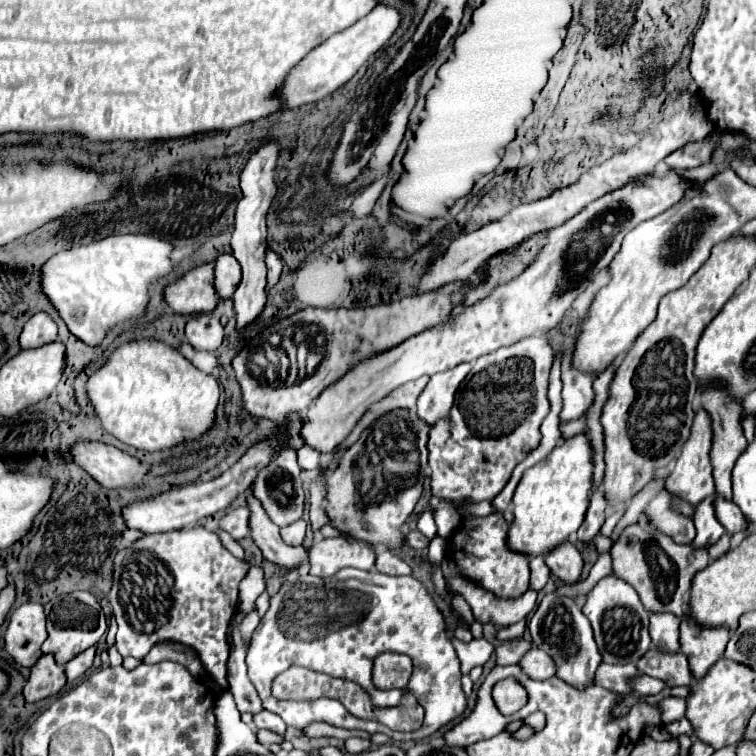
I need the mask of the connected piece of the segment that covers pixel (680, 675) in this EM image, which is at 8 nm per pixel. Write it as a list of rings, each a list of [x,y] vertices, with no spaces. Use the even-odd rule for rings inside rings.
[[[650,648],[636,666],[642,674],[664,680],[668,686],[688,686],[692,682],[692,674],[688,672],[688,660],[682,652],[672,654]]]

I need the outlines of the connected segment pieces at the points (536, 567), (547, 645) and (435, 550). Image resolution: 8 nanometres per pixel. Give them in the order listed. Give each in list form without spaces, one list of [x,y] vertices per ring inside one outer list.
[[[544,556],[530,558],[530,588],[542,590],[548,578],[550,578],[550,572],[548,572],[548,566],[544,564]]]
[[[548,592],[538,604],[534,616],[530,618],[528,630],[532,634],[532,644],[542,648],[556,662],[556,678],[564,680],[576,690],[586,690],[594,686],[594,674],[602,662],[602,656],[596,648],[590,620],[582,614],[580,606],[572,598]]]
[[[436,536],[436,538],[430,542],[430,546],[428,546],[428,556],[426,556],[426,560],[428,560],[432,566],[440,566],[442,558],[444,558],[444,538],[438,538],[438,536]]]

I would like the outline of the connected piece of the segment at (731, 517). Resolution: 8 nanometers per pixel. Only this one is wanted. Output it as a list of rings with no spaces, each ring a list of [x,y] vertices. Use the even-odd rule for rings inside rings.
[[[716,496],[716,500],[714,500],[714,512],[716,512],[718,522],[730,534],[740,532],[740,524],[744,524],[744,516],[740,516],[740,510],[736,508],[736,504],[732,504],[730,500],[726,500],[722,496]]]

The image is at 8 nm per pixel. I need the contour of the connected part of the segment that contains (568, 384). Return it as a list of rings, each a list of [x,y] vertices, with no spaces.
[[[568,344],[566,352],[564,352],[564,368],[562,368],[564,406],[560,412],[560,424],[582,418],[594,400],[594,392],[592,392],[594,376],[584,376],[582,372],[572,372],[570,358],[572,358],[572,346]]]

